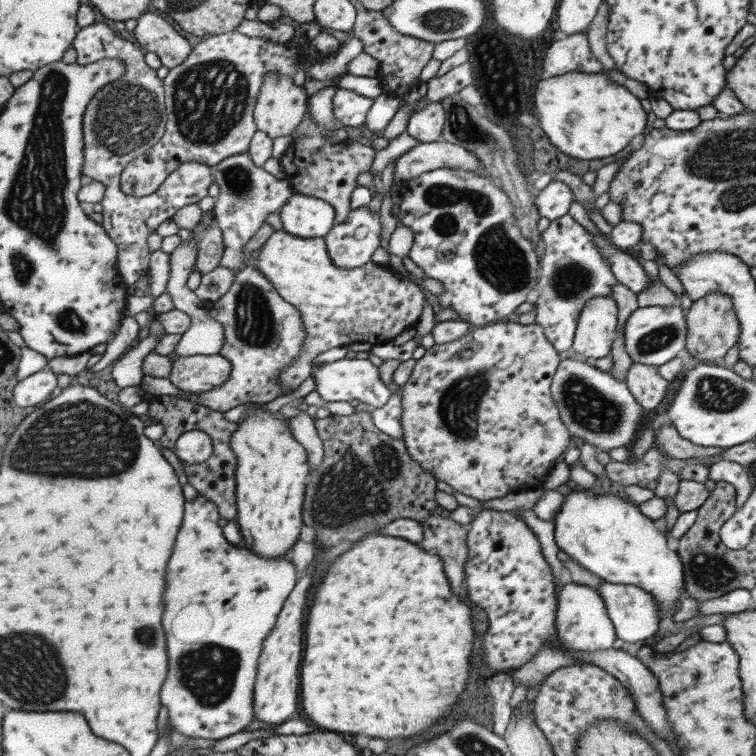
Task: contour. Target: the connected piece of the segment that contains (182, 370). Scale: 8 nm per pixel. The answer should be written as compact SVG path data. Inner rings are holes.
M173 351L166 354L171 360L169 382L179 390L201 393L217 389L227 383L231 363L219 354L179 356Z

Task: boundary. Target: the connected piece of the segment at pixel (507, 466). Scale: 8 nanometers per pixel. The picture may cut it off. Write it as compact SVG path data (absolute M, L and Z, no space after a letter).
M510 319L483 325L470 327L470 329L457 340L445 344L432 345L424 350L421 358L415 361L409 380L401 387L399 401L401 414L399 422L402 430L402 441L406 453L425 471L431 473L437 481L445 482L453 490L475 498L475 500L489 500L501 498L509 493L533 491L542 488L545 476L557 458L564 454L571 444L569 431L562 424L556 402L553 402L549 384L562 356L553 348L553 345L545 338L541 326L538 324L519 324Z

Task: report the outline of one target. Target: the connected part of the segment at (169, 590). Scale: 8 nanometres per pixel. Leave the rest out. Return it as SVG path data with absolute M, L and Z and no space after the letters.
M204 496L184 500L182 519L165 568L161 626L167 646L167 676L159 689L169 725L183 736L217 740L241 732L252 720L253 683L263 640L276 622L298 575L289 554L261 558L243 546L228 543L217 525L216 506Z

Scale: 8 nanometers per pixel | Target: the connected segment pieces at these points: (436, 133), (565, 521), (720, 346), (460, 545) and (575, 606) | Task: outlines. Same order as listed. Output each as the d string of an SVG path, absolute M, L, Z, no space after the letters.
M431 101L419 112L409 116L406 132L415 140L419 140L419 144L429 144L441 140L444 122L443 107L437 101Z
M574 488L563 495L560 509L551 521L558 550L604 582L637 586L651 594L660 617L680 602L681 596L686 596L681 559L676 551L667 548L665 534L633 502L627 503L612 494L595 495L592 490Z
M711 292L699 300L693 300L684 317L686 322L684 349L693 358L707 360L710 364L720 363L725 352L737 342L740 328L730 298L726 294Z
M432 514L422 523L423 540L419 546L437 554L443 562L443 574L451 592L463 592L463 567L467 558L466 529L450 518Z
M567 582L557 596L555 626L558 636L557 642L559 642L561 650L595 652L595 650L605 650L611 647L616 638L614 627L607 618L599 594L595 592L593 587Z

